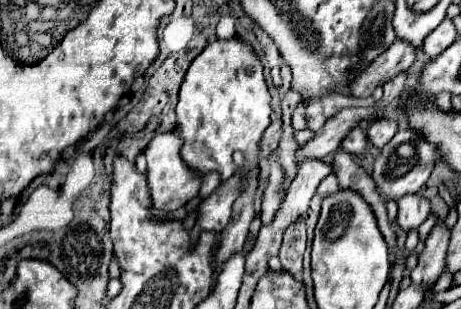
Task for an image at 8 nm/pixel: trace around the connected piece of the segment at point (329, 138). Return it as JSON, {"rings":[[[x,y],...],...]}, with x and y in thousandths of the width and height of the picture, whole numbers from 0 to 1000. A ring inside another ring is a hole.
{"rings":[[[774,346],[774,353],[744,353],[735,359],[727,379],[718,379],[688,430],[675,456],[662,463],[662,476],[653,476],[640,508],[644,521],[657,521],[657,515],[705,515],[709,502],[718,502],[722,489],[731,489],[740,476],[740,456],[744,443],[779,405],[783,385],[796,385],[805,379],[805,366],[813,359],[813,346],[805,353],[787,353],[787,346]]]}

